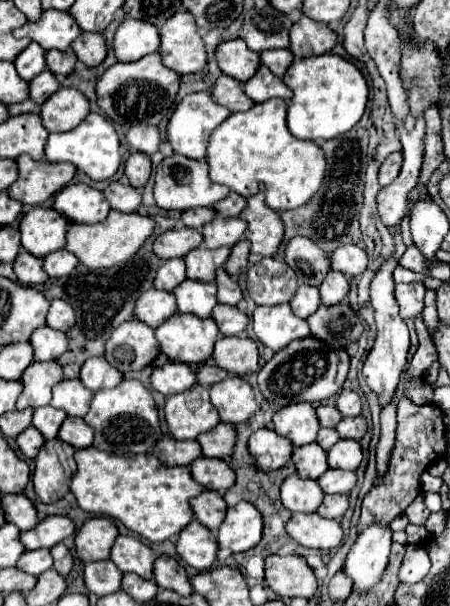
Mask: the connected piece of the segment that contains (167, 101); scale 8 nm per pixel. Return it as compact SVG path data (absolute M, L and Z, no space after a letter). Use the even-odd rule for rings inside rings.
M150 53L138 61L116 63L106 69L96 83L96 103L112 123L120 123L126 127L136 123L158 125L172 107L178 87L180 77L174 71L164 69L158 53Z

